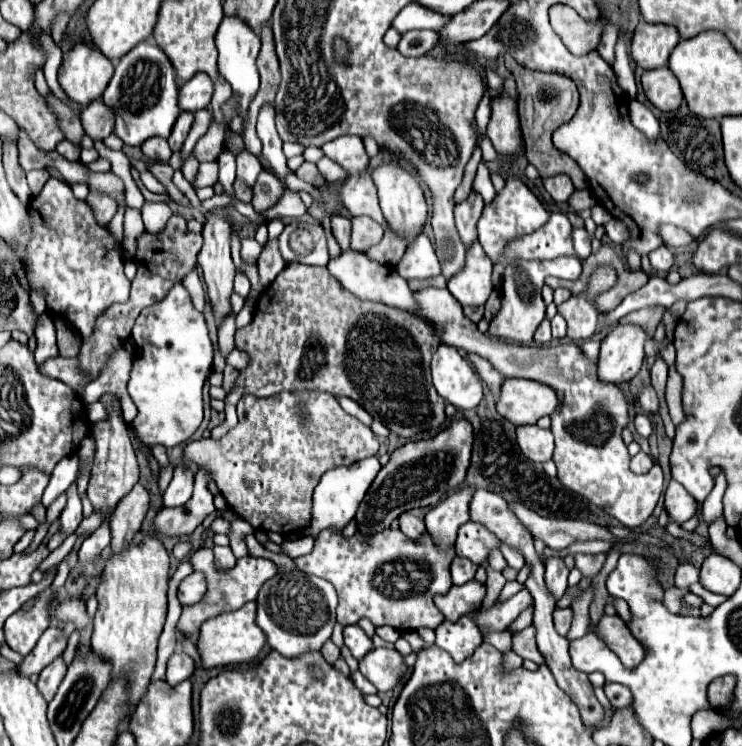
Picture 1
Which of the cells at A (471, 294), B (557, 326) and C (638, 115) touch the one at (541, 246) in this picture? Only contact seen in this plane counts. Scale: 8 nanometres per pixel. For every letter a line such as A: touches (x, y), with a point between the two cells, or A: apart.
A: touches (491, 276)
B: apart
C: apart

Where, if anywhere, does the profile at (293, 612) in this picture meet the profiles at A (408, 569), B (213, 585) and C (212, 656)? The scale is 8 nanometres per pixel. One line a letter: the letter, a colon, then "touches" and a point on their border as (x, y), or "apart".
A: touches (329, 582)
B: touches (264, 583)
C: touches (258, 625)

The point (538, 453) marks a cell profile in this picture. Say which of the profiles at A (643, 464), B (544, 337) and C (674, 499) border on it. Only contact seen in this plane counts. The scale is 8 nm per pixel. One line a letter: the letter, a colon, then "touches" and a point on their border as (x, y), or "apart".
A: apart
B: apart
C: apart

